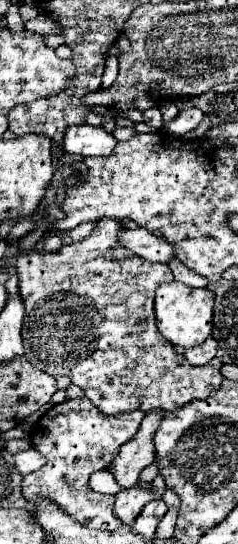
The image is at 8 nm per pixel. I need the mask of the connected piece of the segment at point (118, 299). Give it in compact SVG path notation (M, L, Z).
M102 219L94 231L70 245L62 245L58 251L20 251L16 257L16 273L20 277L20 297L26 305L22 339L24 357L40 371L48 375L70 377L84 395L104 415L118 415L126 411L160 409L164 415L182 409L194 399L206 399L218 391L222 383L222 361L212 359L206 365L190 365L174 347L160 335L154 317L154 291L162 283L172 281L172 271L166 263L150 263L134 255L128 247L122 247L118 233L120 221Z

